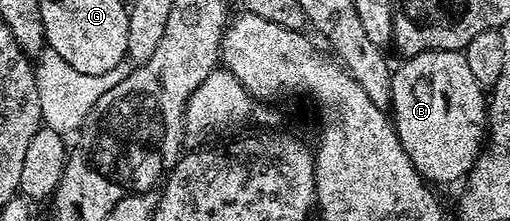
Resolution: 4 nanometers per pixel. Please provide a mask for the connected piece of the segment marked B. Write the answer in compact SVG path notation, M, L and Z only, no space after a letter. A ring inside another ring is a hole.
M456 49L424 51L401 63L403 65L399 69L397 66L390 78L389 112L402 149L423 181L435 186L449 181L461 182L486 139L487 94L468 68L465 52Z

